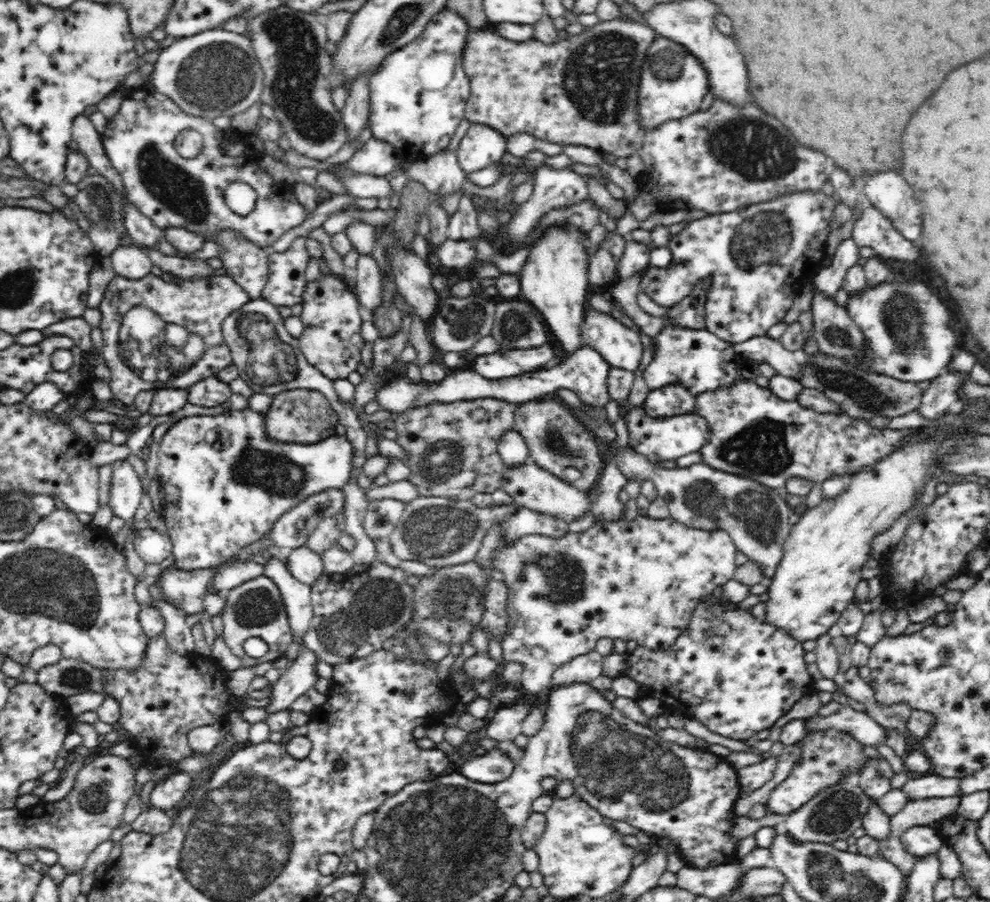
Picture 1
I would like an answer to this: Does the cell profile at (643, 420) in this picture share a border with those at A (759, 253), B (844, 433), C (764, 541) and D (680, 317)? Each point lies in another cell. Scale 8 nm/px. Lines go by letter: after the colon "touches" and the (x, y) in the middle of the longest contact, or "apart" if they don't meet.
A: apart
B: touches (706, 429)
C: touches (640, 454)
D: apart

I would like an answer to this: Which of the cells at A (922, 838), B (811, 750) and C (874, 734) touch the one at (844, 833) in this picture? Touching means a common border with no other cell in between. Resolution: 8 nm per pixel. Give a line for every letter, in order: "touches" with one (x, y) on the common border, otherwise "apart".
A: apart
B: touches (815, 795)
C: apart

